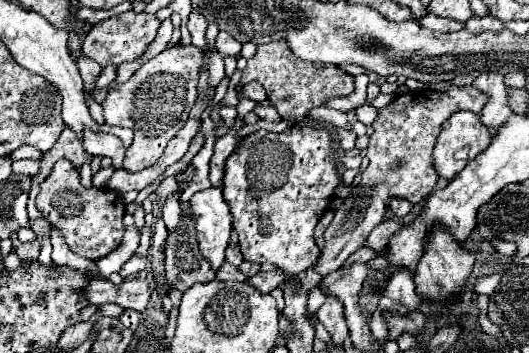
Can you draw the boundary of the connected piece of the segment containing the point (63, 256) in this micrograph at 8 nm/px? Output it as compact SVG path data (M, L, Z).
M50 225L50 239L52 239L52 261L56 265L68 265L68 267L82 269L82 271L89 270L93 278L100 278L96 263L72 253L68 249L64 237L62 237L62 231L58 227L54 227L54 225Z

